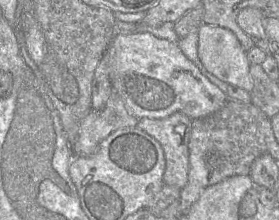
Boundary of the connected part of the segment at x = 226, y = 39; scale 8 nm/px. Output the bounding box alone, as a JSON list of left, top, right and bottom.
[197,23,251,92]

